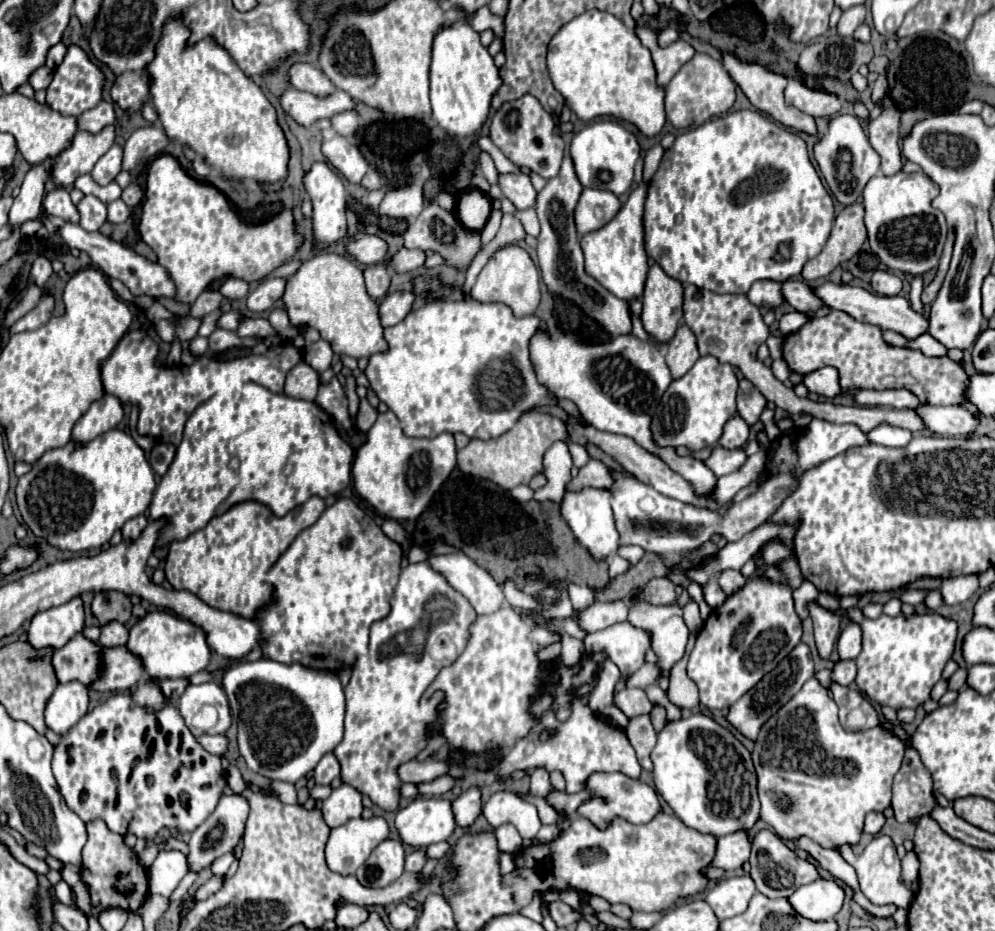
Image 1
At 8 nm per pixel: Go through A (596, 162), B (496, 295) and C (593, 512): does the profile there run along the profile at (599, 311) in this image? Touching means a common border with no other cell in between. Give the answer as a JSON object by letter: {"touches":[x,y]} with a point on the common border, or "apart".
{"A":{"touches":[574,168]},"B":{"touches":[538,270]},"C":"apart"}

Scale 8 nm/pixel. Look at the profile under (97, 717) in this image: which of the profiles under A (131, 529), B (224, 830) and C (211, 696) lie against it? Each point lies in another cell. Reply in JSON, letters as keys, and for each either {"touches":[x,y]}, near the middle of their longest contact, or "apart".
{"A":"apart","B":{"touches":[206,819]},"C":{"touches":[185,720]}}

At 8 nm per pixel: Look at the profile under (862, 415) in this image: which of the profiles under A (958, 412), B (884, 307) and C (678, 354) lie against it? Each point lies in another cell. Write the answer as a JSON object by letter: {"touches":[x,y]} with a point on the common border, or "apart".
{"A":{"touches":[922,419]},"B":"apart","C":{"touches":[695,336]}}

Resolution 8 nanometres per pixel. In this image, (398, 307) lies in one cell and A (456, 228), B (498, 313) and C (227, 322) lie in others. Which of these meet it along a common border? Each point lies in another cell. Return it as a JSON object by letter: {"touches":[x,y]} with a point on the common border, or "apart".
{"A":"apart","B":{"touches":[404,317]},"C":"apart"}

